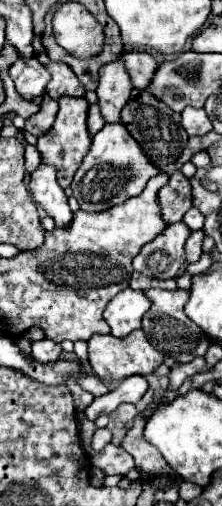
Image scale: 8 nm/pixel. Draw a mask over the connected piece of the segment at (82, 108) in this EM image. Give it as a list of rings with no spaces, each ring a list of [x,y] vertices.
[[[62,97],[60,101],[60,111],[56,115],[54,127],[38,137],[38,151],[42,155],[42,161],[46,165],[54,165],[56,167],[56,177],[62,189],[66,189],[72,183],[72,177],[76,173],[76,169],[80,167],[82,159],[86,157],[88,149],[90,149],[90,133],[86,129],[86,117],[88,117],[88,101],[86,99],[76,99],[76,97]]]

